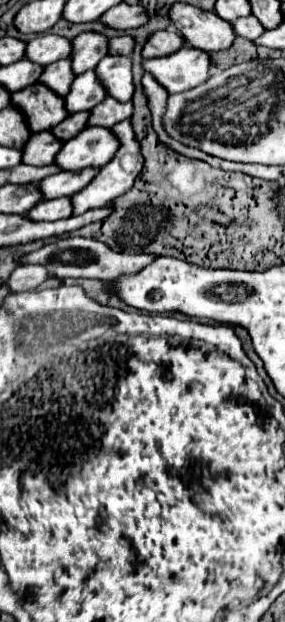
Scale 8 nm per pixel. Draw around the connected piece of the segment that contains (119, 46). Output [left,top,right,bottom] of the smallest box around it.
[109,35,135,55]

